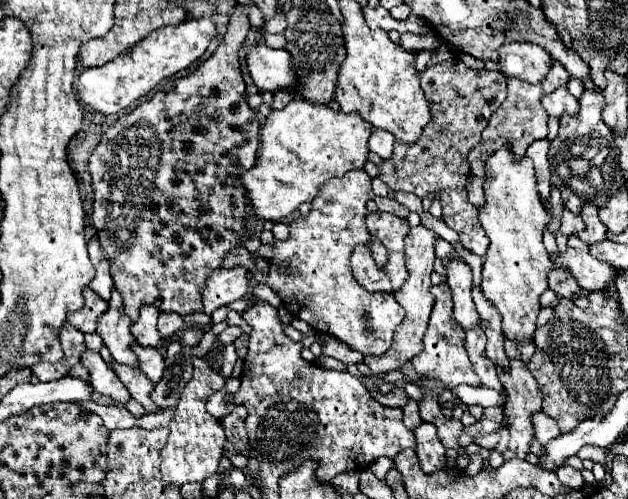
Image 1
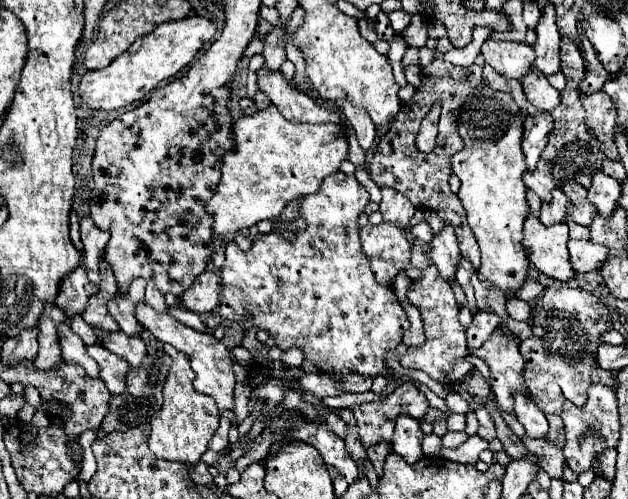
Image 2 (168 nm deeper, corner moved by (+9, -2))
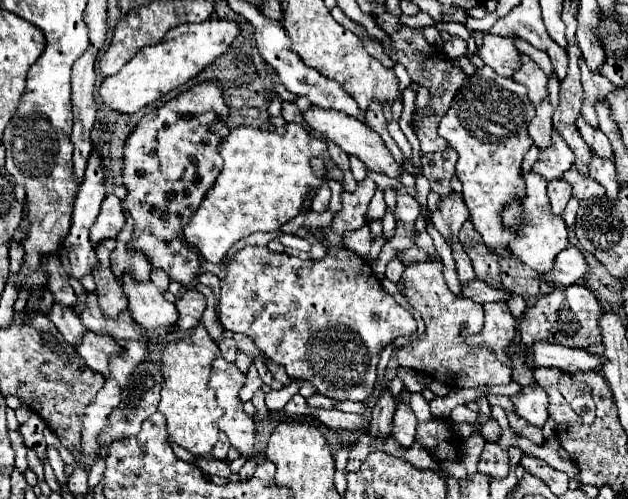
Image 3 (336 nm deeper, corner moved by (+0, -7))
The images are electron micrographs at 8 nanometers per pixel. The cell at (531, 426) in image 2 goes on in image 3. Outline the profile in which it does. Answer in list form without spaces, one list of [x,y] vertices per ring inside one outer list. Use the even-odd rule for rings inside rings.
[[[535,385],[535,387],[523,387],[519,395],[515,395],[511,399],[515,403],[515,413],[519,417],[523,417],[529,425],[535,425],[535,427],[543,427],[545,421],[547,421],[547,393]]]

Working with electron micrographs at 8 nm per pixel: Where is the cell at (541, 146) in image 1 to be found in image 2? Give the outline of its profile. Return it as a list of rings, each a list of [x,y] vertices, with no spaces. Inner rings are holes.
[[[536,112],[526,116],[524,120],[524,138],[522,138],[522,150],[526,154],[528,170],[532,172],[540,152],[544,150],[548,142],[548,134],[552,132],[552,116],[550,112]]]

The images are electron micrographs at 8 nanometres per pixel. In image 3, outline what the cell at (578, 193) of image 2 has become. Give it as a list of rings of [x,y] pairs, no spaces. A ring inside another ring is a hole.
[[[575,165],[563,175],[571,187],[573,187],[573,195],[577,199],[593,199],[593,197],[601,197],[603,195],[603,187],[599,187],[597,181],[591,181],[589,177],[583,177],[577,173]]]

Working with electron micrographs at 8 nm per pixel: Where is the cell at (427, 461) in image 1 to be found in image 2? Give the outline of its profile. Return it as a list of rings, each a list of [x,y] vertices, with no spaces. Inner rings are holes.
[[[402,412],[402,416],[398,416],[396,420],[396,428],[394,428],[394,436],[392,436],[392,452],[400,454],[408,464],[418,462],[424,454],[420,448],[424,434],[420,430],[420,424],[416,418],[410,418]]]

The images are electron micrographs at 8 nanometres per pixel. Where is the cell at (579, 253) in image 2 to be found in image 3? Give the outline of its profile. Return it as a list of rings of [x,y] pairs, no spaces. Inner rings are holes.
[[[571,245],[563,253],[559,253],[559,257],[555,259],[555,269],[549,275],[543,275],[543,279],[567,287],[573,283],[581,283],[587,269],[589,269],[589,263],[585,255],[579,251],[579,247]]]

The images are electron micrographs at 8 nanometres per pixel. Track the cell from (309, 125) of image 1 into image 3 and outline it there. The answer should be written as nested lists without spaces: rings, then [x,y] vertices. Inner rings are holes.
[[[285,123],[285,135],[277,135],[277,133],[273,133],[273,131],[261,131],[261,129],[257,129],[257,127],[235,127],[235,129],[231,129],[231,133],[225,137],[223,145],[219,145],[219,155],[223,157],[223,169],[221,169],[221,173],[219,173],[219,177],[217,177],[217,183],[215,183],[215,187],[207,193],[207,197],[203,199],[201,207],[197,209],[197,213],[191,217],[191,223],[183,229],[187,243],[193,245],[193,247],[199,251],[199,255],[201,255],[205,261],[209,261],[209,263],[221,263],[223,257],[225,257],[225,253],[227,253],[239,239],[243,239],[243,237],[247,237],[247,235],[251,235],[251,233],[257,233],[257,231],[279,231],[281,225],[285,225],[289,219],[293,219],[295,215],[299,215],[303,203],[311,197],[311,191],[317,191],[317,189],[325,183],[325,179],[327,179],[327,169],[325,169],[325,177],[317,177],[317,173],[315,173],[313,167],[311,167],[311,159],[313,159],[313,157],[319,157],[319,159],[323,159],[323,161],[331,161],[329,151],[327,151],[327,143],[325,143],[323,139],[319,139],[319,137],[313,137],[307,127],[297,125],[297,123]]]

